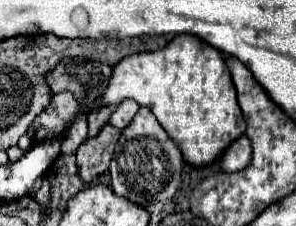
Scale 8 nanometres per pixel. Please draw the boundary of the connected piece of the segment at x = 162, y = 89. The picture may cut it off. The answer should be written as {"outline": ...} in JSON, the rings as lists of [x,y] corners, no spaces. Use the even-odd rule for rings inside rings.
{"outline":[[[178,35],[154,53],[124,57],[112,69],[112,79],[102,101],[106,105],[118,105],[124,99],[134,99],[140,107],[154,111],[172,141],[180,145],[184,163],[192,167],[212,165],[228,149],[228,143],[234,143],[236,137],[246,133],[236,89],[220,51],[194,35]]]}

